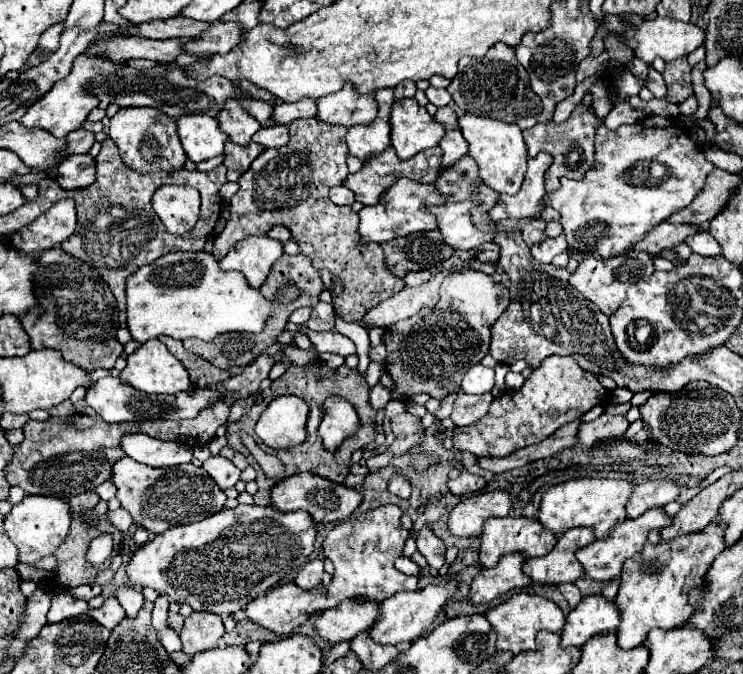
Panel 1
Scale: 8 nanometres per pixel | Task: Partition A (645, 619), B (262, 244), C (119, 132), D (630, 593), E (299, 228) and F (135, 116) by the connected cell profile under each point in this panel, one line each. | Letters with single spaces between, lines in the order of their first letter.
A D
B
C F
E

